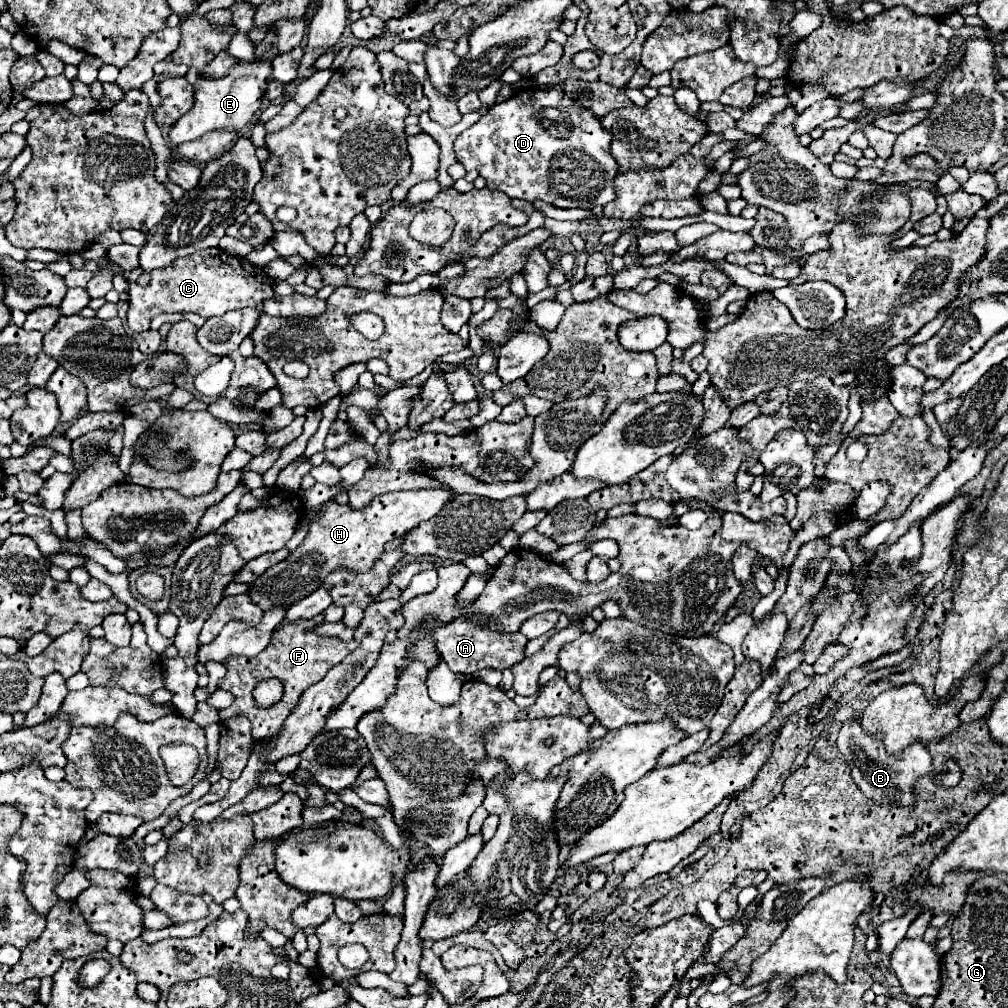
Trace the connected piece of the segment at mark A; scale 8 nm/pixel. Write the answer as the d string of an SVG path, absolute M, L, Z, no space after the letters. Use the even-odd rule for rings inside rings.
M463 616L463 620L455 620L439 630L435 630L437 650L453 672L473 674L483 668L505 670L505 668L519 664L525 658L525 646L529 640L521 632L497 634L497 632L491 632L489 628L479 626L479 620L483 620L483 618L481 616Z

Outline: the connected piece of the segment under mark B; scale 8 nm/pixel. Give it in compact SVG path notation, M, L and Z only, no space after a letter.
M847 720L843 722L839 736L837 736L837 748L845 756L851 776L859 790L869 798L875 800L881 806L907 806L915 802L913 784L915 778L921 778L923 774L931 772L931 754L927 752L927 746L923 742L911 742L909 748L897 754L885 752L881 736L873 736L865 732L859 724L859 720Z

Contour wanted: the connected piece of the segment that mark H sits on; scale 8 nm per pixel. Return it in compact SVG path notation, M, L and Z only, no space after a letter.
M441 488L437 490L411 490L411 492L387 492L375 496L367 508L355 510L349 504L341 506L337 502L325 502L321 512L309 524L309 532L305 540L289 552L289 556L269 568L263 576L259 576L251 584L249 596L259 604L261 610L271 610L283 604L293 604L303 596L309 596L319 588L327 574L335 568L351 568L357 572L367 572L371 564L381 556L383 546L389 540L405 536L411 528L435 516L449 500L451 492Z

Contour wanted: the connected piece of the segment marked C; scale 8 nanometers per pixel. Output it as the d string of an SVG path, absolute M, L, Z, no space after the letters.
M205 248L185 258L175 258L173 264L165 268L151 270L151 282L147 288L139 286L135 280L141 276L143 268L133 270L127 276L129 282L129 328L133 332L149 330L151 320L161 312L193 312L203 318L223 316L229 310L255 308L261 312L263 300L275 296L273 280L263 272L263 268L253 266L245 258L231 256L221 248Z

